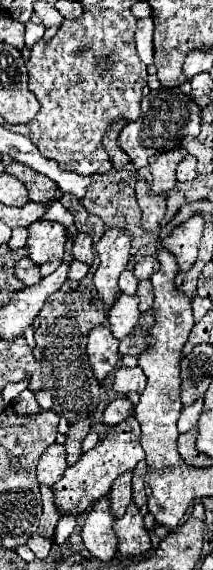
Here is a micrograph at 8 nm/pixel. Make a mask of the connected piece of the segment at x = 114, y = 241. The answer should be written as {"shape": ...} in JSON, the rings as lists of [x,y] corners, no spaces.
{"shape":[[[110,228],[96,244],[100,256],[98,270],[94,272],[94,286],[104,298],[106,306],[112,306],[118,294],[118,276],[124,272],[130,260],[130,234],[124,228]]]}

